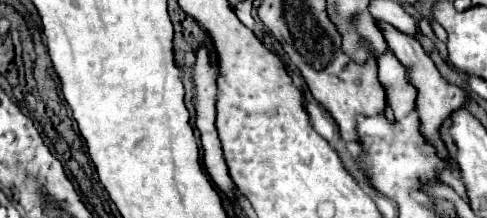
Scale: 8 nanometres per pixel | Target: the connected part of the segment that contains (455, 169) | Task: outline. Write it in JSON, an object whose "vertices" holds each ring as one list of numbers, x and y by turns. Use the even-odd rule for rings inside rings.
{"vertices":[[380,21,378,25,380,25,380,29,384,29,384,37,386,37,386,41,388,41,388,47,394,51,394,55,398,57,398,61,404,65,404,69,406,69,406,73,408,73,408,77,410,77,410,83,412,83,412,85,416,87,416,91,418,91,418,93,416,93,416,113,418,113,418,119,420,119,420,131,422,131,422,135,428,137,428,143,436,149,436,155,438,155,442,161,446,161,448,169,450,169,452,173,460,173,460,167,456,165,456,161,452,161,452,157,450,157,448,151,446,151,444,141,440,139,440,127,442,127,444,119,452,113,452,109,462,107,464,103,468,103,468,99,470,99,468,93,466,93,464,89,460,89,458,85,448,83,448,81,438,73,434,61,430,59,430,55,422,49,422,45,420,45,416,39,400,33,398,29,392,29,392,25,388,25,388,23,382,23,382,21]]}

